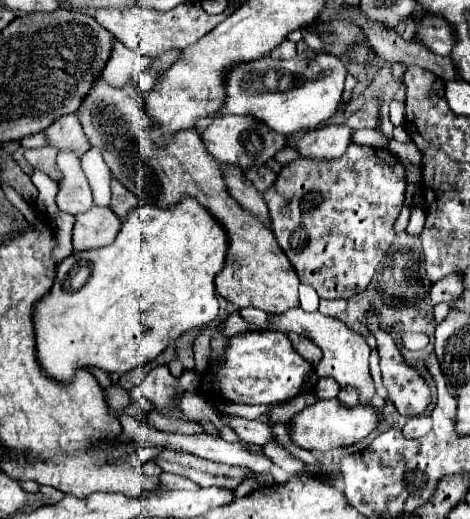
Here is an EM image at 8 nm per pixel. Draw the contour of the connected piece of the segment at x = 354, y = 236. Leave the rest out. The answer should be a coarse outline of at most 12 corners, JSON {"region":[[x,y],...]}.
{"region":[[351,144],[263,194],[301,284],[365,290],[405,166]]}

